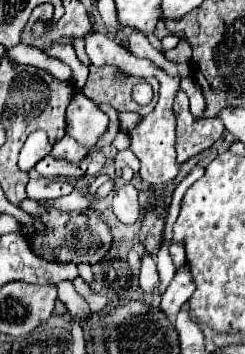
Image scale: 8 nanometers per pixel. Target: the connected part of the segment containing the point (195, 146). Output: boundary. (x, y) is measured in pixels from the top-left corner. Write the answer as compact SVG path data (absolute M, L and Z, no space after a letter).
M183 90L177 92L173 102L173 114L177 118L177 164L181 166L195 154L211 148L223 134L223 124L217 118L211 120L195 120L189 110L189 100Z

